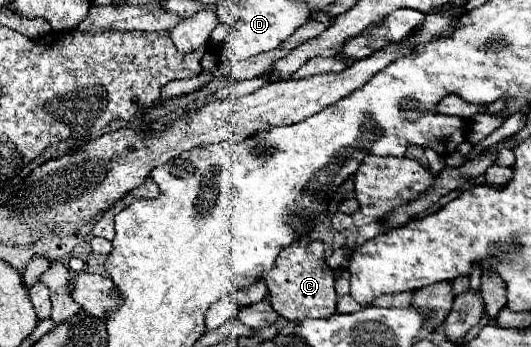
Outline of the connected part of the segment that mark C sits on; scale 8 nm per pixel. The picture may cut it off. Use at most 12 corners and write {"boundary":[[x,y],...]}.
{"boundary":[[297,241],[263,273],[287,321],[331,317],[337,295],[323,243]]}

